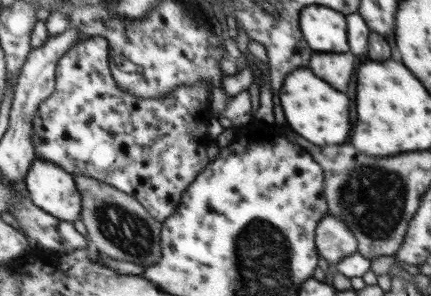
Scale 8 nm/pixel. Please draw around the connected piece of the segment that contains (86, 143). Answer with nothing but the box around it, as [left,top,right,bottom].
[34,37,212,223]

